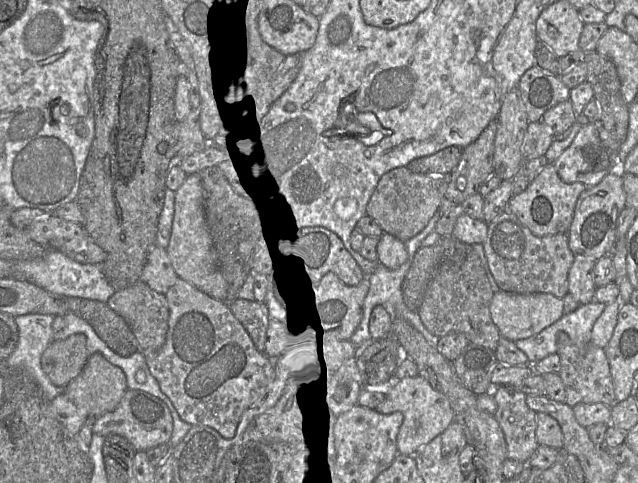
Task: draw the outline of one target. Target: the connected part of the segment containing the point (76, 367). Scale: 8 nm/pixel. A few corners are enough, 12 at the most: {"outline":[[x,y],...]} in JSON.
{"outline":[[86,337],[53,341],[41,366],[55,386],[66,387],[88,358]]}

